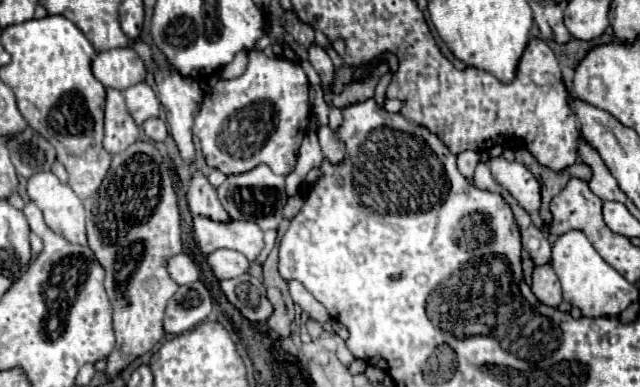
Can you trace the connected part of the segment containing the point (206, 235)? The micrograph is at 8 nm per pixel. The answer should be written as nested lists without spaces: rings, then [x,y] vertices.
[[[194,216],[194,238],[202,254],[210,254],[218,248],[228,248],[242,252],[250,262],[254,262],[264,248],[262,230],[250,220],[230,220],[216,222],[206,216]]]

